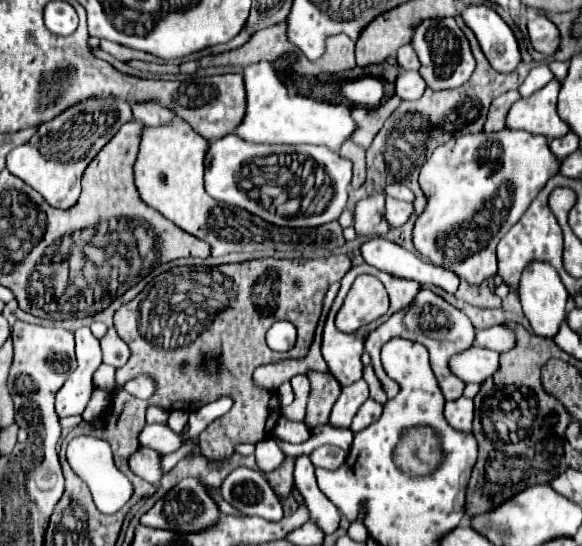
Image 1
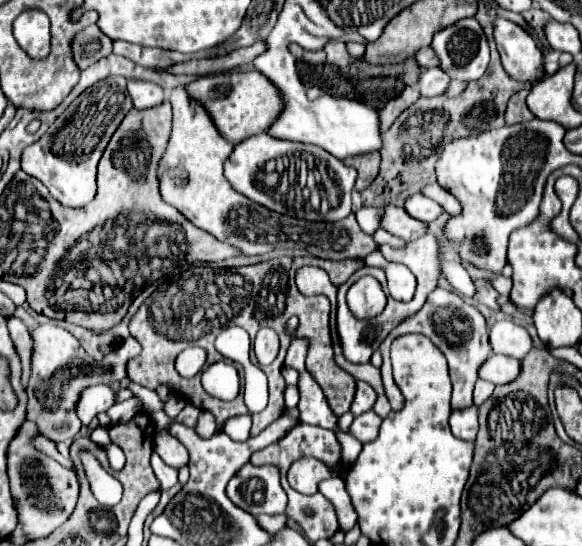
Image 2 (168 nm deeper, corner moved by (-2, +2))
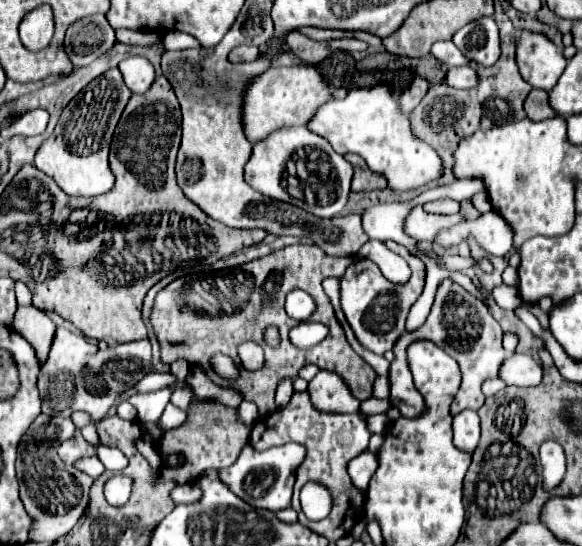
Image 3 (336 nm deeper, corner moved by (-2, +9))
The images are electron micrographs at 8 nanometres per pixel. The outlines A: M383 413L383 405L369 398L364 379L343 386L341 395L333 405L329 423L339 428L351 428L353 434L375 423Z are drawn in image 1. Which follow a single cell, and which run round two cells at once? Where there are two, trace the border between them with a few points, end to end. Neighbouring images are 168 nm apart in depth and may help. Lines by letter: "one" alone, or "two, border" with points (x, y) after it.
A: two, border (369, 398), (355, 412), (350, 421), (351, 427)

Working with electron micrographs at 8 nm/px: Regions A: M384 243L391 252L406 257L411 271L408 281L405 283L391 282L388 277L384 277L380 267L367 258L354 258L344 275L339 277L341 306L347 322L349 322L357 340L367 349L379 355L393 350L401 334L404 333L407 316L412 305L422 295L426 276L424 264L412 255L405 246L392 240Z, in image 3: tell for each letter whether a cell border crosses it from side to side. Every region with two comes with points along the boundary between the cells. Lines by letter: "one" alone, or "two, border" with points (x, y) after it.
A: one

